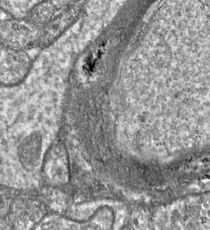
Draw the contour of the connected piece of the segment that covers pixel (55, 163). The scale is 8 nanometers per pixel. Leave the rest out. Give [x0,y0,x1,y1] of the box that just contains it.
[43,140,70,187]

